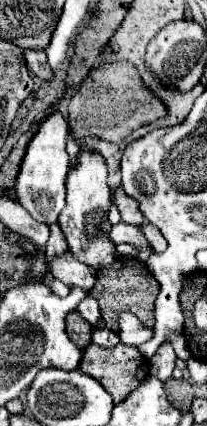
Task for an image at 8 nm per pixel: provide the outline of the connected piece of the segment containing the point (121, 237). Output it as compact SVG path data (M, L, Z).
M119 222L119 224L113 226L113 230L109 232L109 236L111 236L113 240L117 240L117 244L125 242L125 244L135 246L135 248L139 250L139 260L141 260L141 262L147 262L149 254L153 252L149 240L145 238L145 234L143 234L137 226L129 226L129 224Z

